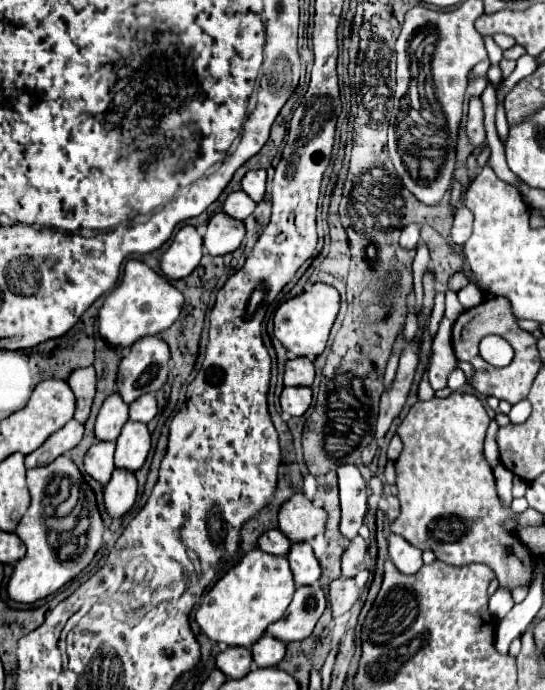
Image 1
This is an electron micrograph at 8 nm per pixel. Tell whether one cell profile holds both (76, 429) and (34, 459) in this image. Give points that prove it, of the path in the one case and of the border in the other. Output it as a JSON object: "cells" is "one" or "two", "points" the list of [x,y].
{"cells":"one","points":[[33,458]]}

